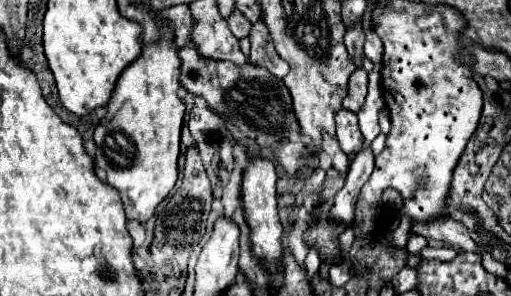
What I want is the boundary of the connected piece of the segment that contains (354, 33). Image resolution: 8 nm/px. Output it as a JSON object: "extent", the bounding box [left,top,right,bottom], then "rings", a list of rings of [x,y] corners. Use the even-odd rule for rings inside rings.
{"extent":[344,21,366,67],"rings":[[[362,21],[350,25],[350,27],[346,29],[346,35],[344,35],[344,45],[346,45],[350,57],[354,59],[354,63],[356,63],[358,67],[362,65],[362,57],[364,57],[364,51],[362,51],[362,47],[364,47],[364,37],[366,37],[366,35],[364,35],[364,29],[362,29]]]}

